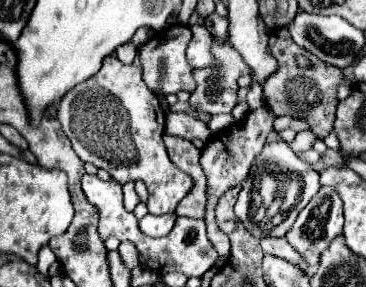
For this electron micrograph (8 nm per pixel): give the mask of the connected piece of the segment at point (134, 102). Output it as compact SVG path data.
M107 56L105 60L103 60L103 66L101 66L101 70L95 74L95 76L91 76L89 80L85 80L85 82L81 82L81 84L77 84L75 88L71 88L61 100L59 100L59 112L57 112L57 120L61 122L61 128L63 128L63 132L67 134L67 138L71 140L71 144L73 144L73 150L77 152L77 156L83 160L83 162L91 162L93 166L97 166L97 168L103 168L103 170L107 170L119 184L125 184L125 182L135 182L135 180L143 180L145 182L145 186L147 186L147 190L149 190L149 200L147 200L147 208L149 208L149 212L151 214L155 214L155 216L161 216L161 214L167 214L167 212L175 212L175 206L183 200L183 196L187 196L187 192L193 188L193 180L191 180L191 176L187 176L187 174L183 174L171 160L169 160L169 156L167 156L167 150L165 150L165 144L163 144L163 130L165 130L165 114L163 114L163 108L161 108L161 104L159 104L159 98L157 98L157 94L155 92L151 92L149 88L147 88L147 84L143 84L143 78L141 78L141 82L131 82L131 66L125 66L125 64L121 64L119 60L117 60L117 56Z

